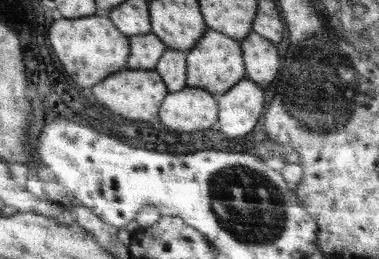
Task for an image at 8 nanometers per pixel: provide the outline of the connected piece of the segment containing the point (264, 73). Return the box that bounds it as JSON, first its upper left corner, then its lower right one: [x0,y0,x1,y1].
[242,31,279,89]

